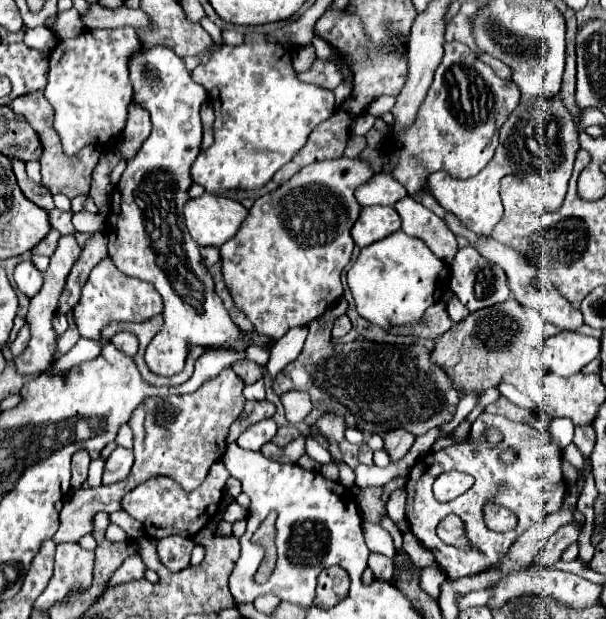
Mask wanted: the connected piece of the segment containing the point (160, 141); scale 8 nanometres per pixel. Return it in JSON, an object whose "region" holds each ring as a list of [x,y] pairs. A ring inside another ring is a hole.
{"region":[[[164,46],[140,50],[130,62],[130,80],[134,86],[134,102],[150,112],[152,132],[140,152],[126,162],[126,170],[112,192],[106,232],[108,258],[112,258],[114,266],[122,274],[154,284],[164,298],[164,328],[146,348],[148,368],[162,376],[178,374],[190,344],[230,346],[242,340],[250,346],[272,348],[272,338],[244,332],[232,322],[214,292],[214,280],[200,258],[200,246],[184,226],[182,208],[190,200],[190,166],[202,144],[200,106],[206,98],[206,90],[190,78],[184,62]]]}

